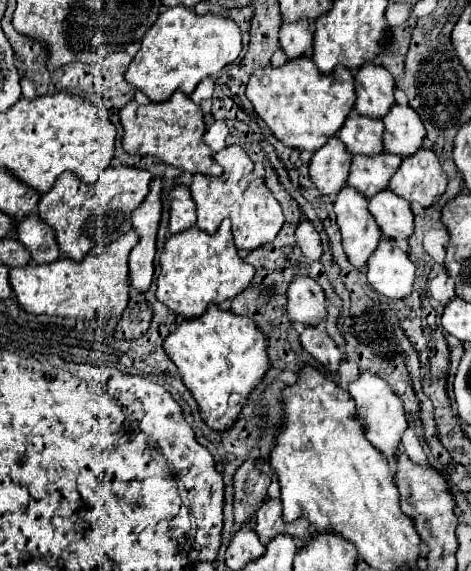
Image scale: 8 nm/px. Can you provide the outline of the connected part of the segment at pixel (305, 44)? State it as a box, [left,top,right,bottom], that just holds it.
[280,19,312,59]

